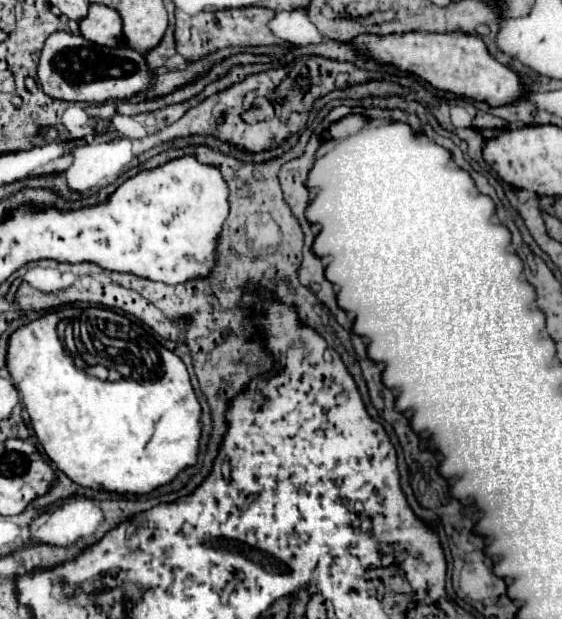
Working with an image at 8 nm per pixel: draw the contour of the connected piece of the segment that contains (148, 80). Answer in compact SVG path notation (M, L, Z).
M52 33L38 61L38 79L44 93L62 101L86 101L104 103L110 99L130 99L152 85L152 75L146 67L146 59L140 51L128 47L102 47L90 43L82 35Z

